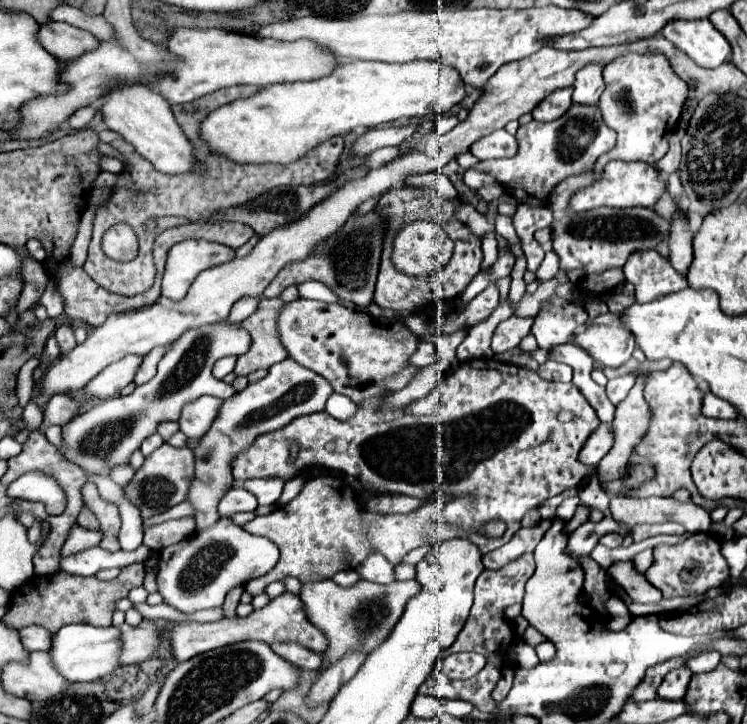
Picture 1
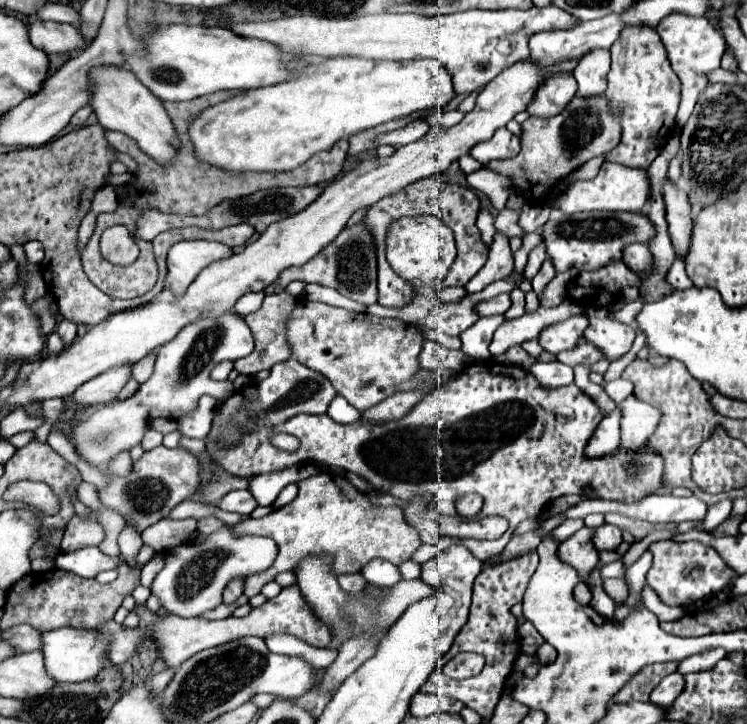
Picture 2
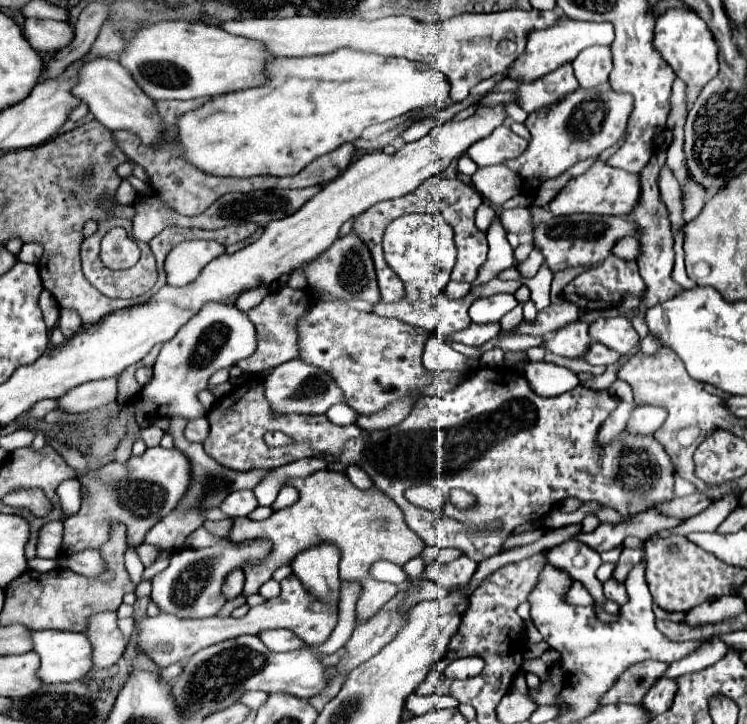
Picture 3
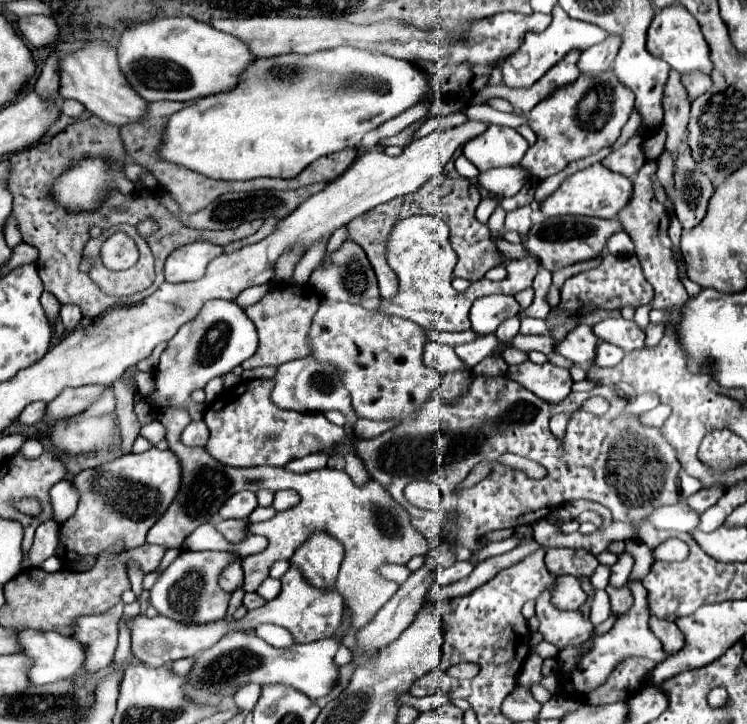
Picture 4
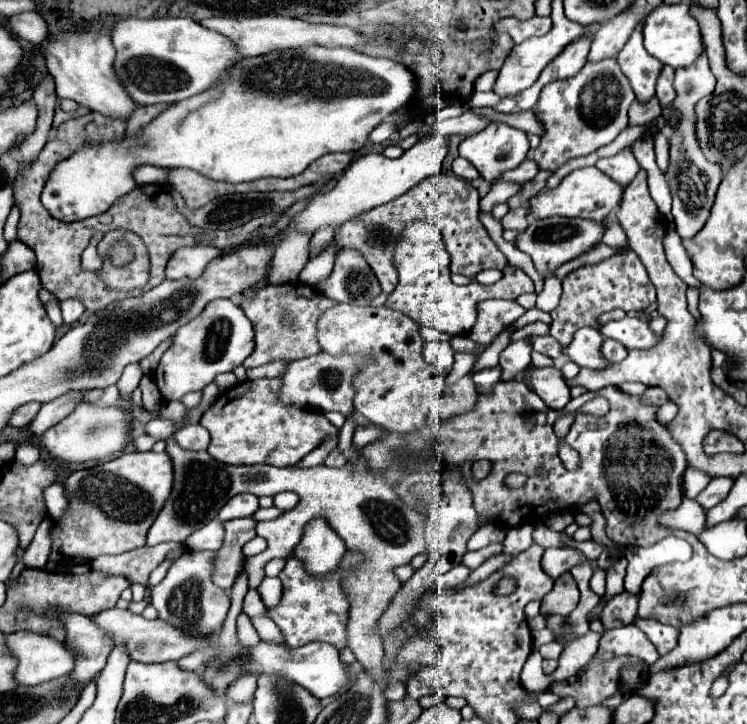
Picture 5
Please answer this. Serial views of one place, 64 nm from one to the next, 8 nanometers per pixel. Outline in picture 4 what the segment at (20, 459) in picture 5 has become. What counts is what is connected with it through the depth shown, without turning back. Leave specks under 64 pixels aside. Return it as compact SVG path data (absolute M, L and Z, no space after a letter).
M29 438L20 451L26 458L34 459L40 456L43 450L43 445L38 438Z

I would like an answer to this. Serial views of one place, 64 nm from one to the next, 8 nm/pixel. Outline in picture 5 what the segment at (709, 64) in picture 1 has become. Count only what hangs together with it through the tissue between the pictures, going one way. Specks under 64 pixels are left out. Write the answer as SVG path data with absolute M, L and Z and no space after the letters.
M686 2L672 4L672 6L662 4L656 10L652 10L644 24L644 46L648 54L652 54L654 58L658 58L660 62L672 68L684 68L694 64L700 58L704 46L700 38L700 28L696 26L696 20L690 16L688 4Z

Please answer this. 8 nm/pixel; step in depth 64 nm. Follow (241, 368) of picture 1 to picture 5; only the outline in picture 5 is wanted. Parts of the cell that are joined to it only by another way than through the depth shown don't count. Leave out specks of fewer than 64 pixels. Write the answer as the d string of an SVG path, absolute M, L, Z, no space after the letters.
M290 282L282 286L268 286L258 290L258 294L250 300L242 300L240 308L254 324L256 332L256 348L250 354L250 358L244 360L244 368L262 366L274 360L298 360L300 356L312 356L320 352L320 346L316 342L316 318L328 310L328 306L334 306L330 298L320 294L316 288L302 284L302 282Z

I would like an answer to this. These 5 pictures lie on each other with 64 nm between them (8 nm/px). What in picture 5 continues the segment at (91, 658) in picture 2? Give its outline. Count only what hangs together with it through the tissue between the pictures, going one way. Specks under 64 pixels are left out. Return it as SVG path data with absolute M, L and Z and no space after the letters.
M16 632L16 634L8 634L6 642L8 642L8 654L18 658L16 680L22 686L36 686L42 682L50 682L68 676L74 670L76 654L66 646L66 642L60 642L54 636L36 634L36 632Z

